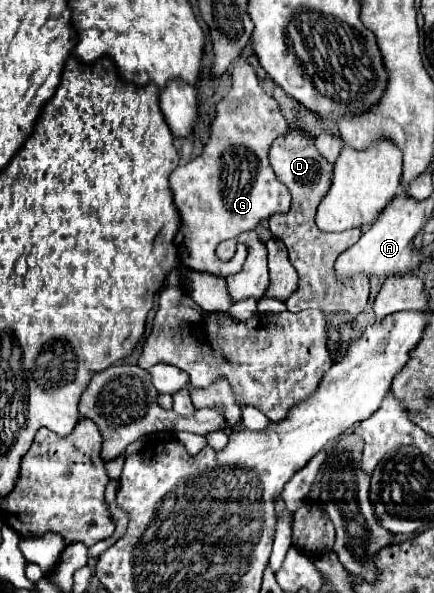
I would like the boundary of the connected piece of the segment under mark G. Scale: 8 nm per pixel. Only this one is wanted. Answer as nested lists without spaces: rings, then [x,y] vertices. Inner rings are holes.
[[[244,50],[238,56],[238,60],[234,62],[232,90],[216,106],[216,118],[212,120],[210,140],[206,142],[204,152],[198,158],[194,158],[192,162],[178,166],[170,174],[170,188],[174,192],[174,202],[182,216],[182,226],[174,239],[178,249],[178,258],[186,268],[192,268],[198,272],[208,272],[214,276],[236,274],[242,268],[244,258],[246,258],[244,246],[238,244],[236,254],[230,262],[216,260],[214,250],[220,242],[224,242],[228,238],[236,238],[242,232],[254,230],[260,224],[260,220],[270,218],[278,212],[290,210],[290,202],[292,202],[288,188],[282,182],[278,182],[278,178],[274,176],[274,172],[268,164],[268,148],[272,146],[272,142],[276,138],[288,134],[288,122],[284,120],[284,116],[278,110],[278,102],[262,90],[258,76],[256,76],[252,64],[248,62],[248,58],[250,58],[250,50]]]

